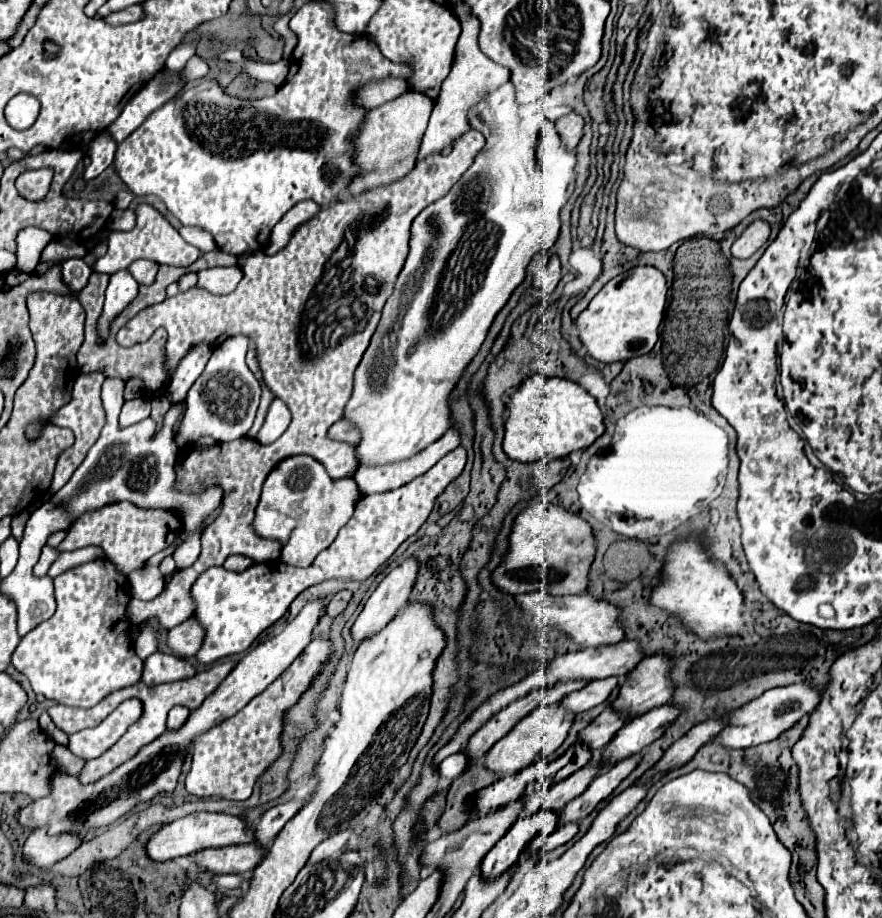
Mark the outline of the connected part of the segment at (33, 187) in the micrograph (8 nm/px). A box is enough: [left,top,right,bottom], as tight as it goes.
[17,168,53,200]

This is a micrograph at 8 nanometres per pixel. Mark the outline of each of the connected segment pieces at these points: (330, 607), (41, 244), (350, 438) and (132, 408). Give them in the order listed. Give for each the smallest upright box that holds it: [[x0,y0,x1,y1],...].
[[325,590,351,618],[17,228,51,272],[329,422,359,444],[119,396,151,428]]

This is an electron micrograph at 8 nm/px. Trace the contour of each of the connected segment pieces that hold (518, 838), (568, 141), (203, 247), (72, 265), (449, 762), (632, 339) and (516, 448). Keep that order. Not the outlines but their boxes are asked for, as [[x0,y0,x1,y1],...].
[[481,810,559,878],[555,112,583,150],[179,226,217,254],[63,258,91,290],[439,752,467,780],[577,266,667,362],[503,374,603,462]]

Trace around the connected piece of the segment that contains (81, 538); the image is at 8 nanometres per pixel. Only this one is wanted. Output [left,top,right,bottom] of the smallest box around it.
[35,502,181,576]

